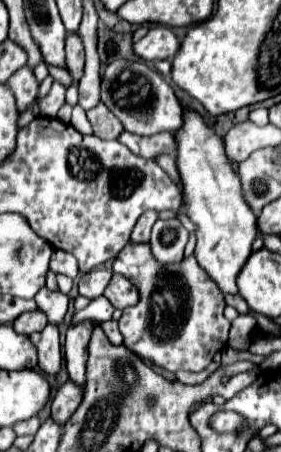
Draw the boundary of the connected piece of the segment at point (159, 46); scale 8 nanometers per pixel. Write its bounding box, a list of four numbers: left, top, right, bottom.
[134,26,180,62]

